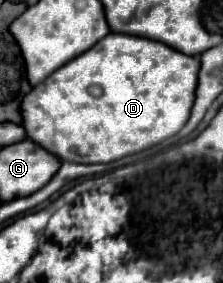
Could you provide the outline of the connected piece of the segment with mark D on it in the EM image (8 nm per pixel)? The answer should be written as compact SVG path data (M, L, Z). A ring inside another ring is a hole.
M111 32L93 48L61 66L25 96L21 102L23 126L33 142L59 156L63 162L115 162L123 156L131 156L161 144L185 126L189 120L189 110L193 108L199 66L197 56L177 52L163 42Z

